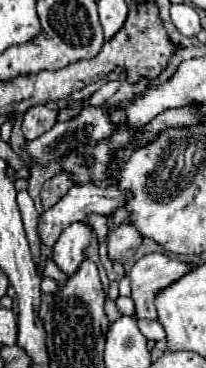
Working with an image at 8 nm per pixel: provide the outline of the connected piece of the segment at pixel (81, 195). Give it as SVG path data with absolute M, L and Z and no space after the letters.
M88 184L88 186L72 186L68 190L66 196L60 198L60 202L52 208L48 208L40 218L38 218L38 234L42 238L42 242L46 246L54 246L54 242L58 240L58 236L62 234L62 230L66 226L70 226L72 222L80 222L84 220L90 212L96 212L96 214L102 214L102 216L110 216L114 214L116 210L124 208L126 202L130 200L130 192L128 190L122 190L118 184L112 184L112 186L96 186L96 184Z

